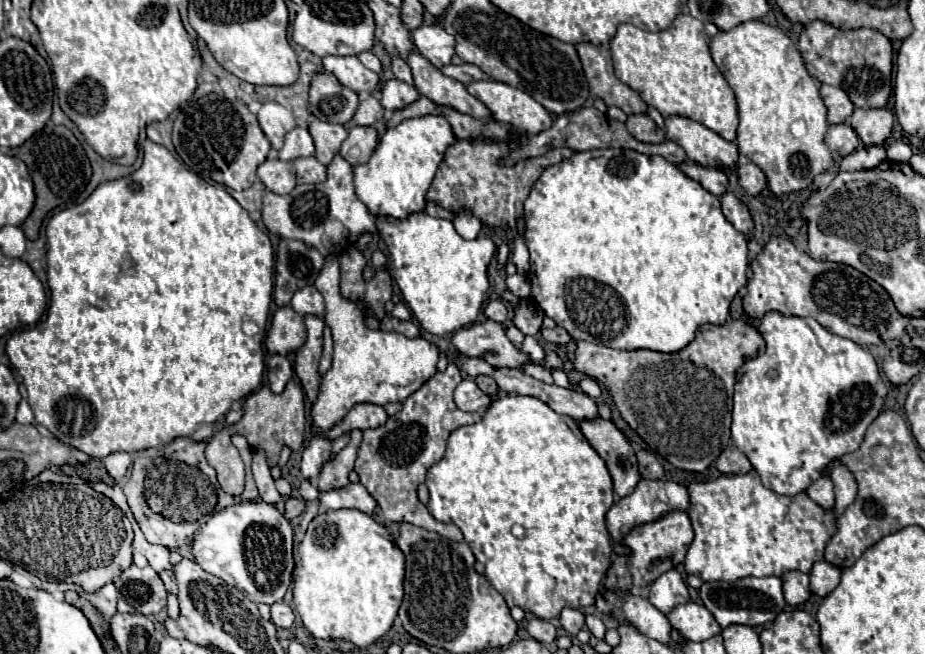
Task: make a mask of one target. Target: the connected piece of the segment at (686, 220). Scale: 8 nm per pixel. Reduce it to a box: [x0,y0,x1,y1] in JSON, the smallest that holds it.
[525,148,747,352]

